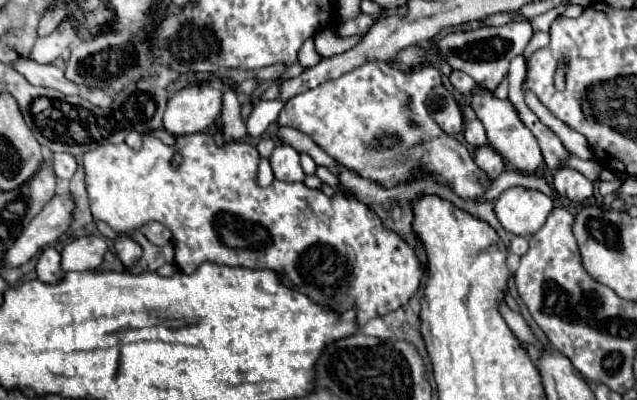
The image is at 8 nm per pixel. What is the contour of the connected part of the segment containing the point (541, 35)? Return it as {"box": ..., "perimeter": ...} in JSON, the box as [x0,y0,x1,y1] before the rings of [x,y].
{"box":[523,32,550,60],"perimeter":[[[537,32],[535,36],[533,36],[533,40],[529,42],[529,46],[525,48],[525,52],[523,52],[523,56],[525,56],[525,60],[529,60],[529,56],[537,50],[537,48],[543,48],[545,44],[549,44],[550,37],[547,32]]]}

